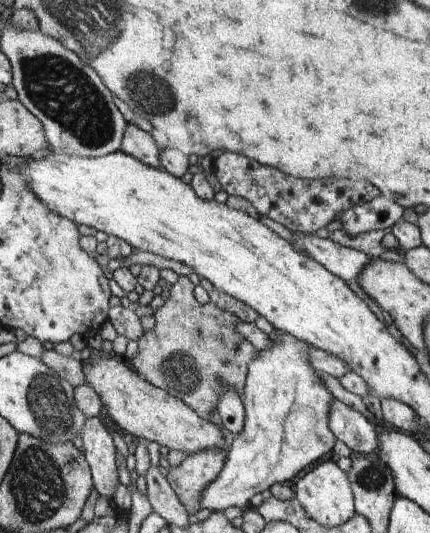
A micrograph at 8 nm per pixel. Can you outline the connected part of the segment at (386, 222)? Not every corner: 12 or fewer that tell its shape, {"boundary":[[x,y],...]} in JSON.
{"boundary":[[379,196],[338,221],[351,236],[392,227],[404,208]]}

